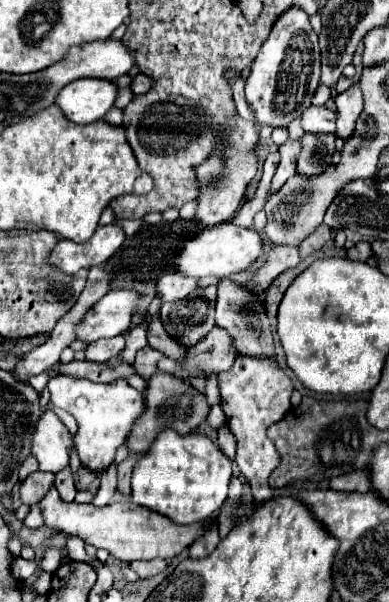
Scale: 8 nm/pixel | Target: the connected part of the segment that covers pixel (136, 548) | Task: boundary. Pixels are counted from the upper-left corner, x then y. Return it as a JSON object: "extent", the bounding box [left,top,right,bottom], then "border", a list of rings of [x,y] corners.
{"extent":[41,487,203,563],"border":[[[53,487],[41,501],[41,515],[45,521],[45,527],[51,531],[59,531],[65,535],[81,537],[85,543],[107,549],[115,559],[123,563],[139,561],[139,559],[173,559],[177,553],[181,553],[185,547],[189,547],[197,535],[203,531],[203,523],[193,525],[179,525],[171,519],[153,513],[145,507],[133,505],[131,501],[125,503],[111,503],[105,507],[95,507],[93,503],[67,503],[59,497],[57,489]]]}

